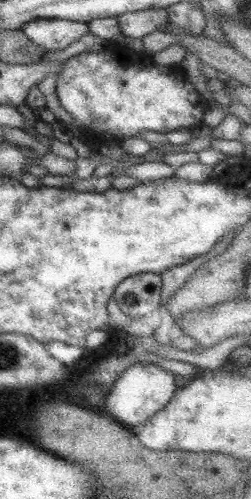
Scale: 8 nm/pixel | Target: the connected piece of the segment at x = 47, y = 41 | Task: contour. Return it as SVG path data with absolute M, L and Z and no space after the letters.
M41 18L26 22L22 31L38 48L44 48L46 54L65 49L90 32L90 28L89 24L82 22Z

